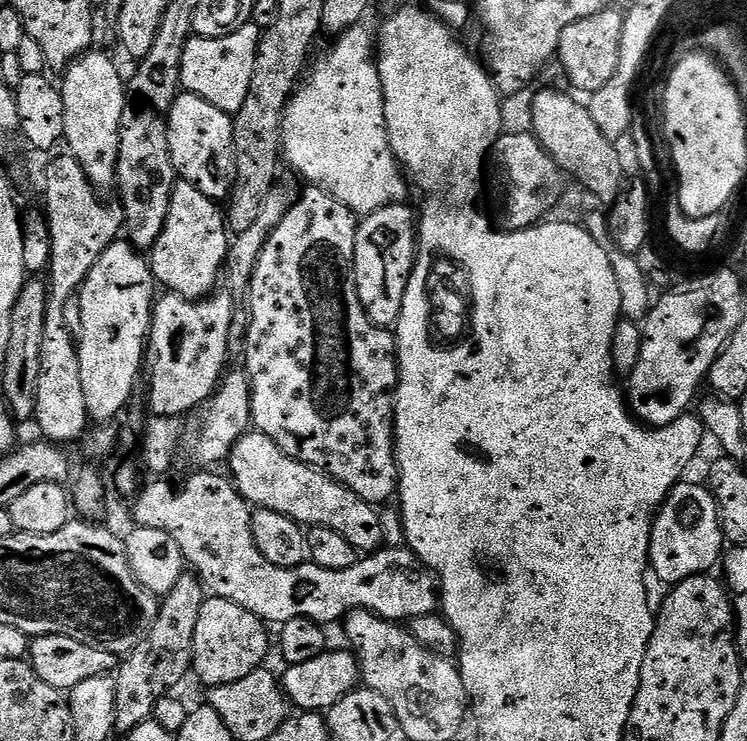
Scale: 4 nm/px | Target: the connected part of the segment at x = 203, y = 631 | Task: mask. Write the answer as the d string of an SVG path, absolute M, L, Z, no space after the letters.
M209 595L200 607L198 626L194 630L194 650L192 651L191 671L209 689L220 687L223 684L238 682L265 663L268 656L268 632L265 621L259 620L250 610L230 602L226 598Z

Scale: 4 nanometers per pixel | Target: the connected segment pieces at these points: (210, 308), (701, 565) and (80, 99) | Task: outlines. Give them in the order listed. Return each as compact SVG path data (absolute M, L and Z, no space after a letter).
M217 290L202 300L164 294L155 301L152 330L148 334L146 368L152 371L148 376L148 400L156 416L184 418L187 412L207 405L212 399L229 367L230 330L234 315L232 303L234 297L228 290Z
M688 483L675 484L652 522L648 551L650 572L667 586L680 584L691 576L711 573L726 551L724 527L720 524L720 510L712 497L712 489L703 483Z
M89 50L76 61L69 64L63 73L64 84L60 88L62 102L64 103L64 138L63 143L68 144L67 151L81 164L86 178L97 189L112 188L116 182L116 167L118 166L118 146L120 145L120 123L122 110L126 99L126 80L120 77L118 69L112 65L112 60L104 52Z

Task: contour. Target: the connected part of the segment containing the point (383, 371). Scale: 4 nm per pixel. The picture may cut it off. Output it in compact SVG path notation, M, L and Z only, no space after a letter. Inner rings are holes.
M311 186L305 187L300 193L300 197L296 200L295 206L286 214L286 218L282 218L282 222L278 222L278 226L270 234L270 238L266 242L266 246L262 250L262 254L258 258L258 266L254 266L254 278L248 284L248 294L246 297L247 307L250 309L248 318L248 331L246 333L246 347L242 353L242 359L245 360L246 371L252 381L252 422L255 431L266 434L266 438L273 440L276 445L286 454L290 454L294 459L299 460L302 464L309 464L311 468L319 468L321 472L331 476L332 479L344 484L354 494L358 494L358 498L362 498L367 504L373 506L381 506L388 499L397 495L400 487L400 468L396 464L396 441L394 439L394 397L396 395L396 386L400 383L400 361L396 358L396 338L395 335L387 328L379 328L377 324L372 324L370 318L366 314L366 310L362 306L362 302L358 298L358 290L356 289L356 279L352 271L354 270L354 246L356 245L356 230L358 227L358 217L355 212L351 212L346 206L342 206L342 202L338 202L338 198L334 198L329 192L323 192L320 188Z

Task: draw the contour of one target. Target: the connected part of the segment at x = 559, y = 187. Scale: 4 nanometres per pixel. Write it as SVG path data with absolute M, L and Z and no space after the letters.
M531 131L512 132L501 135L495 149L496 164L504 175L504 184L508 187L508 201L504 204L505 229L520 232L524 228L533 228L552 212L552 207L564 196L566 174L554 162L554 158L540 145Z

